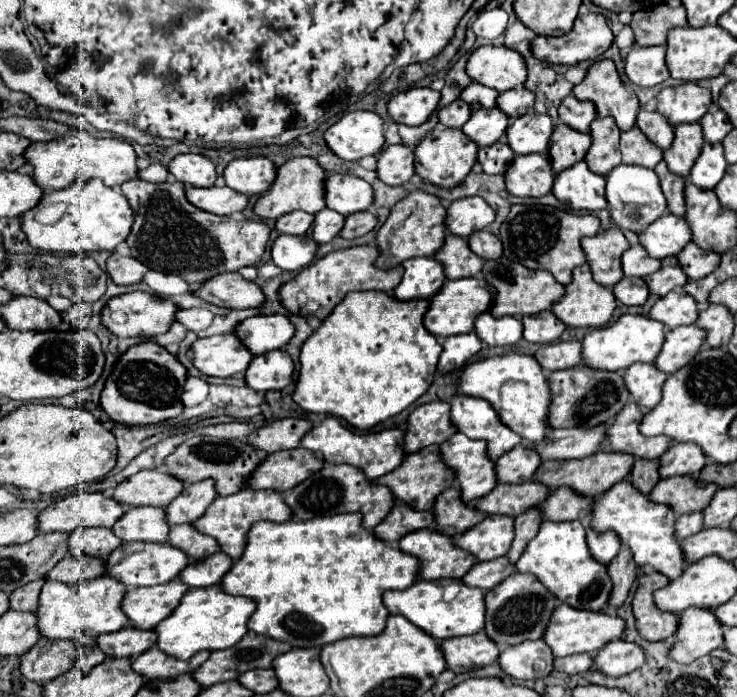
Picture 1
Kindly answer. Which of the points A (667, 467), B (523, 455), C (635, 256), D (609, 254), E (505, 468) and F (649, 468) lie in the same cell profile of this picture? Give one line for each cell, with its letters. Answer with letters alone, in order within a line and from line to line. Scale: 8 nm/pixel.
A
B E
C
D
F

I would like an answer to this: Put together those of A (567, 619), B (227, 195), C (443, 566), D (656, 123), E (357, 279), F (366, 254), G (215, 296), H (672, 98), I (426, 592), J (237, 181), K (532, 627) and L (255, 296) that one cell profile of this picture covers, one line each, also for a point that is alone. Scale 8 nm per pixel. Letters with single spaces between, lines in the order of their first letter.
A
B
C
D
E F
G L
H
I
J
K

